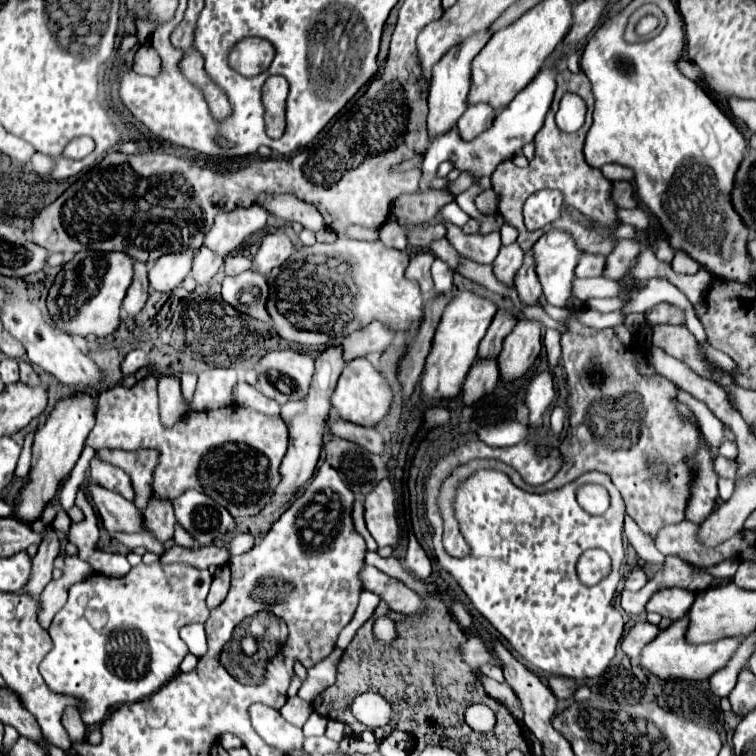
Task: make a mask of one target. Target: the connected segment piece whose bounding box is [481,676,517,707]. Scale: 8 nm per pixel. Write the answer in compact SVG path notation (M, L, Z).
M481 677L482 685L485 691L493 698L504 699L509 705L516 707L516 694L506 683L499 683L489 677Z

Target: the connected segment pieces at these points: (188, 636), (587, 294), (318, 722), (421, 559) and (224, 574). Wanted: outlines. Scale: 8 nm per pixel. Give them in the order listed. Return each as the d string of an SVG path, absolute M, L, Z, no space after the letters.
M188 624L180 630L180 638L186 642L188 650L194 656L204 656L206 654L206 634L204 634L204 626L202 624Z
M588 278L588 280L574 280L572 282L572 296L580 302L588 298L608 298L618 296L620 284L606 278Z
M312 712L310 718L308 718L306 724L304 724L304 736L324 736L326 732L326 722L328 722L328 720L324 720L320 714Z
M410 538L410 544L408 544L408 550L406 550L406 568L416 576L416 578L422 578L426 580L432 572L432 562L428 558L428 554L424 552L424 548L418 544L416 538Z
M224 564L214 574L214 582L208 594L208 608L216 608L226 598L228 588L230 588L230 566Z

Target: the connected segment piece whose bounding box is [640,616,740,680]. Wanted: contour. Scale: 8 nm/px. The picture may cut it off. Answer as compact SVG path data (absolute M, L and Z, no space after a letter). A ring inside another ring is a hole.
M688 616L674 620L668 628L660 630L658 636L646 644L646 648L640 654L640 664L654 674L660 680L670 680L670 678L678 678L678 680L706 680L710 678L714 672L718 672L720 668L724 668L730 660L730 656L736 652L738 648L738 638L722 638L718 642L708 642L708 644L698 644L698 646L690 646L690 642L686 642L684 632L686 632L686 624L688 624Z

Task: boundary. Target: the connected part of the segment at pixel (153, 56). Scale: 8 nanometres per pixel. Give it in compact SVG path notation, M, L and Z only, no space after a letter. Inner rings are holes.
M140 48L134 54L134 64L132 70L136 74L144 74L144 76L156 76L160 72L160 60L158 54L152 48Z

